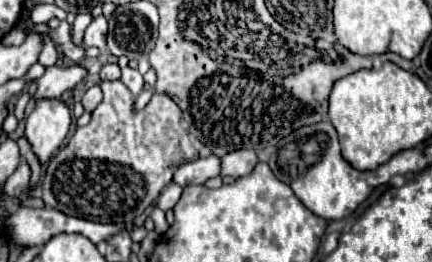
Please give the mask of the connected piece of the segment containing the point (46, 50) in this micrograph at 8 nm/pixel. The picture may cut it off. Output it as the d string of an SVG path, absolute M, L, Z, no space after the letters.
M42 35L42 41L44 41L44 45L42 45L42 53L40 53L40 59L38 61L44 67L52 67L56 63L56 47L54 47L54 41L52 41L50 35Z

